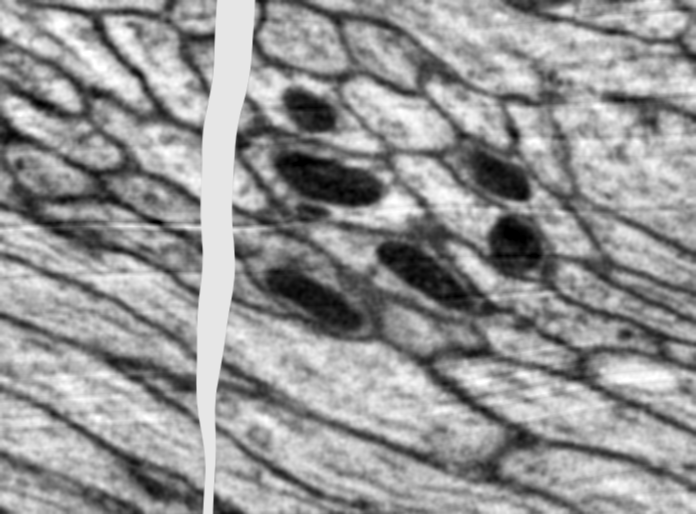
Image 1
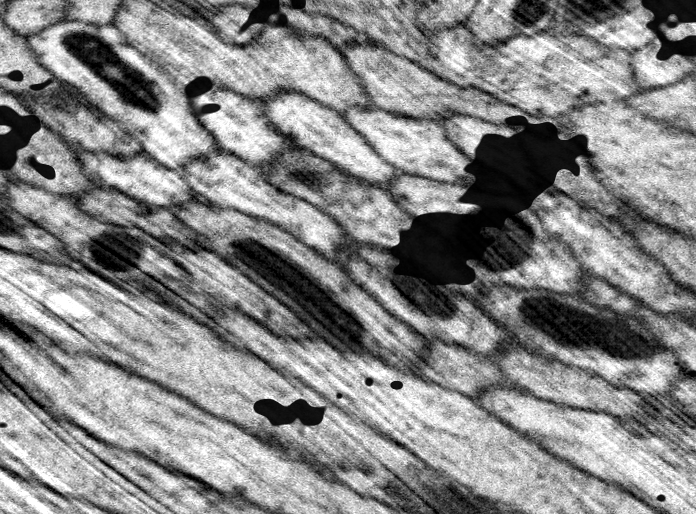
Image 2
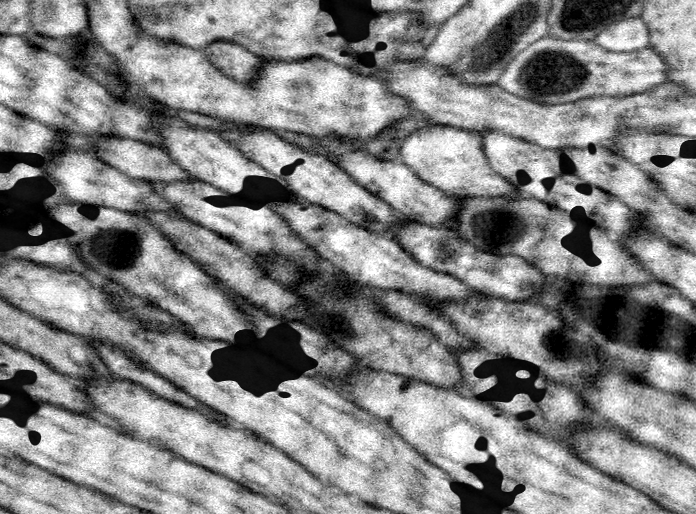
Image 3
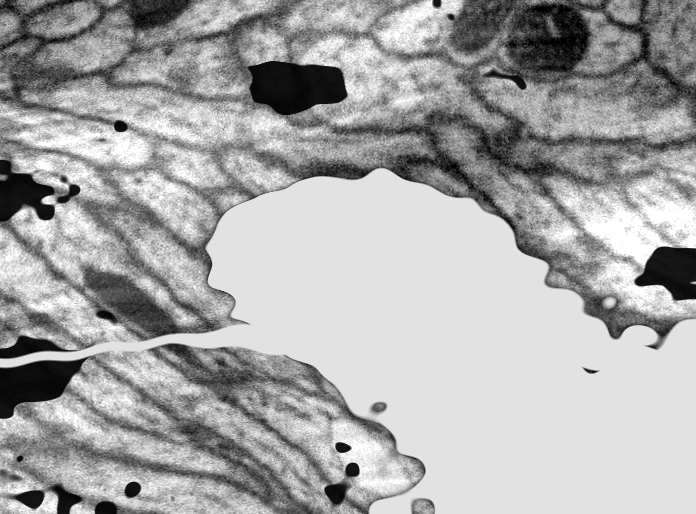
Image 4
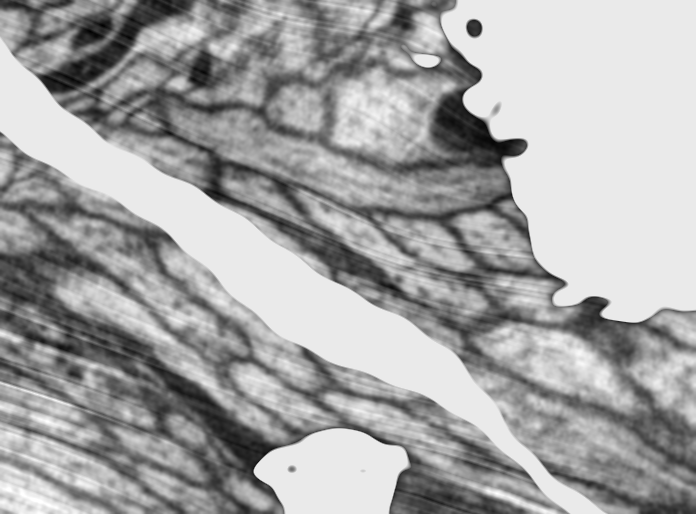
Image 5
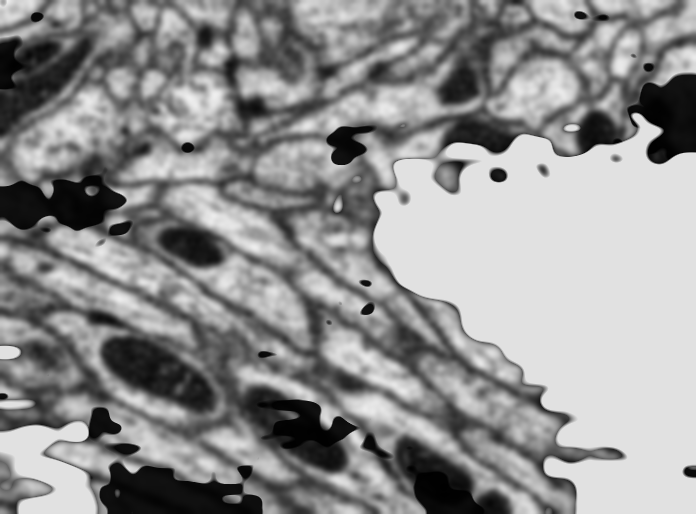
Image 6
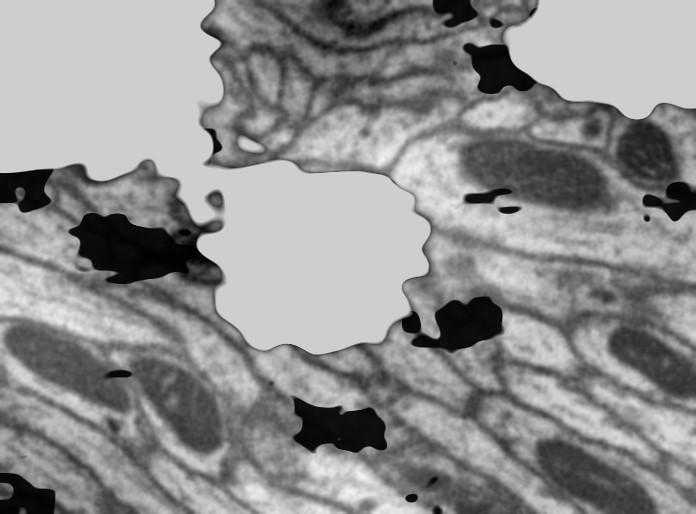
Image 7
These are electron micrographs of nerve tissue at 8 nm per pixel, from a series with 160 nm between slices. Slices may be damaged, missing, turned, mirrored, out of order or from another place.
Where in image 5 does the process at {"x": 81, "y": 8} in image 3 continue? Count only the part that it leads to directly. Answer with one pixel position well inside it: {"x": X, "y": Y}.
{"x": 98, "y": 0}

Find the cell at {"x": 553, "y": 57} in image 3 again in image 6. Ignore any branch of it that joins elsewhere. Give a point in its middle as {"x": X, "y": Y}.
{"x": 542, "y": 84}

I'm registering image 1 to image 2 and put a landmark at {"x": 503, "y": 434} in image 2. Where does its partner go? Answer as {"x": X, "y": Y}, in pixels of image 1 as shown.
{"x": 521, "y": 422}

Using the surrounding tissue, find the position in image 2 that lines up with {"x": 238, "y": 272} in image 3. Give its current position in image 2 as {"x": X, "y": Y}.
{"x": 233, "y": 265}

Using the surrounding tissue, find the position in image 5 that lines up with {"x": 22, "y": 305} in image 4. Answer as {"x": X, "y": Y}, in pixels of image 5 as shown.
{"x": 12, "y": 341}

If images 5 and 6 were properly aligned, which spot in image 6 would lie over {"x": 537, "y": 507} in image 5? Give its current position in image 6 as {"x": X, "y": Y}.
{"x": 541, "y": 490}

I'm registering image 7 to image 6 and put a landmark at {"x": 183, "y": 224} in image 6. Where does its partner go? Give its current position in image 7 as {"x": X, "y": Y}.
{"x": 177, "y": 225}

